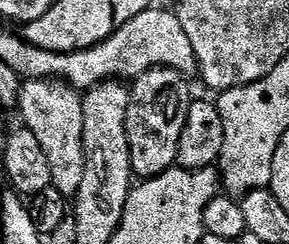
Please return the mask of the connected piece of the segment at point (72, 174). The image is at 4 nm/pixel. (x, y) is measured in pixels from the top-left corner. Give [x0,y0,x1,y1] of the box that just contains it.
[18,79,85,184]

